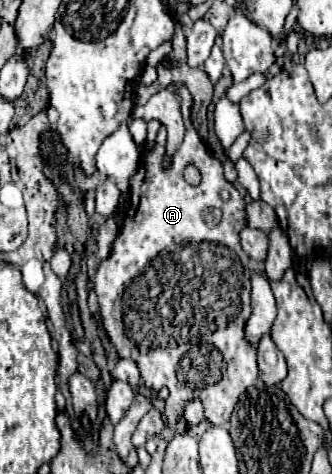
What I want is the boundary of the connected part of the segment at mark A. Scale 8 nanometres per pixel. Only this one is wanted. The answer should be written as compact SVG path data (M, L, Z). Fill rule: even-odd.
M185 85L177 87L177 95L181 97L181 115L187 127L185 141L173 155L169 169L161 167L161 157L165 157L165 127L157 131L153 149L147 151L147 143L137 145L141 165L131 177L131 205L123 221L123 229L113 241L109 257L103 259L95 271L93 287L99 301L103 329L117 347L117 353L127 357L129 351L129 357L139 365L141 381L147 391L159 391L161 387L169 389L163 411L167 423L177 425L177 417L183 415L183 407L197 399L205 405L205 417L213 425L223 425L229 421L239 395L245 393L245 389L257 379L255 345L247 343L243 337L243 327L251 315L251 281L245 269L245 261L249 261L249 257L241 249L239 231L245 227L247 215L243 195L223 177L221 161L207 151L207 145L201 141L189 119L193 105L191 93ZM187 165L195 165L201 171L201 183L197 187L191 187L183 179L183 169ZM221 189L231 193L229 201L219 197Z

